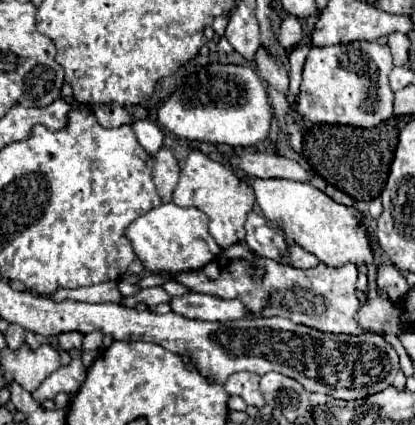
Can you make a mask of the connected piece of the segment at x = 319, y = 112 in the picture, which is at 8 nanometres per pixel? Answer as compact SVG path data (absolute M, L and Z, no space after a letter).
M352 41L346 45L332 45L332 47L312 47L304 71L302 71L302 85L296 99L296 113L300 119L318 123L338 123L338 125L354 125L354 127L376 127L382 121L392 117L392 99L394 93L388 85L388 75L392 71L392 55L386 45L378 45L376 41Z

